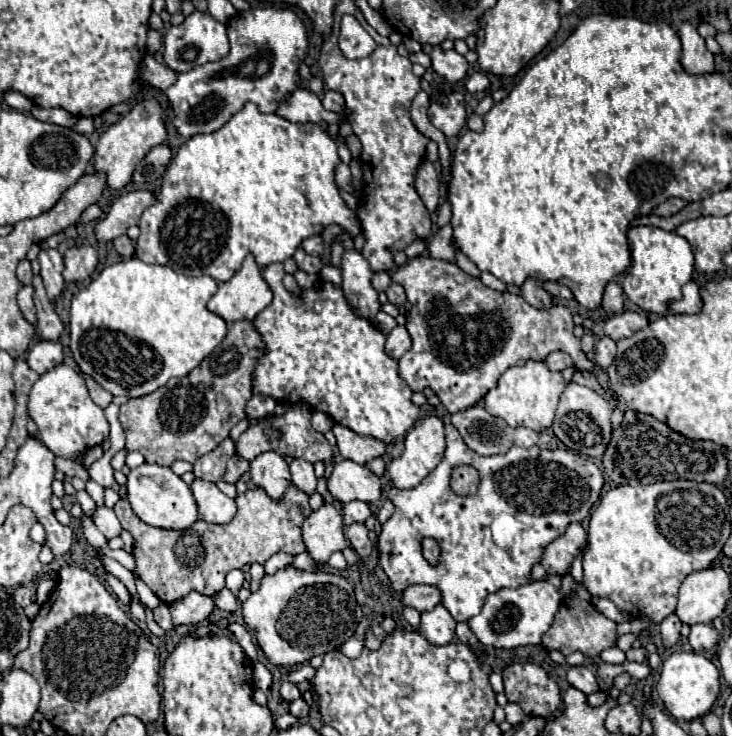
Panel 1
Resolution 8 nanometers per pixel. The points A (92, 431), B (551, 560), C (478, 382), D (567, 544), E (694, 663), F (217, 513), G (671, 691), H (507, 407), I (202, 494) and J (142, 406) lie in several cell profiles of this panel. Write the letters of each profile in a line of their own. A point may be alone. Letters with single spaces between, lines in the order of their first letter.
A
B D
C
E G
F I
H
J

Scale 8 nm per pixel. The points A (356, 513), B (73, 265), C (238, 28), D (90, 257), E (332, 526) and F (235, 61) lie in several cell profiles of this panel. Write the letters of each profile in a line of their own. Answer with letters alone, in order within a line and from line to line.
A
B D
C F
E

